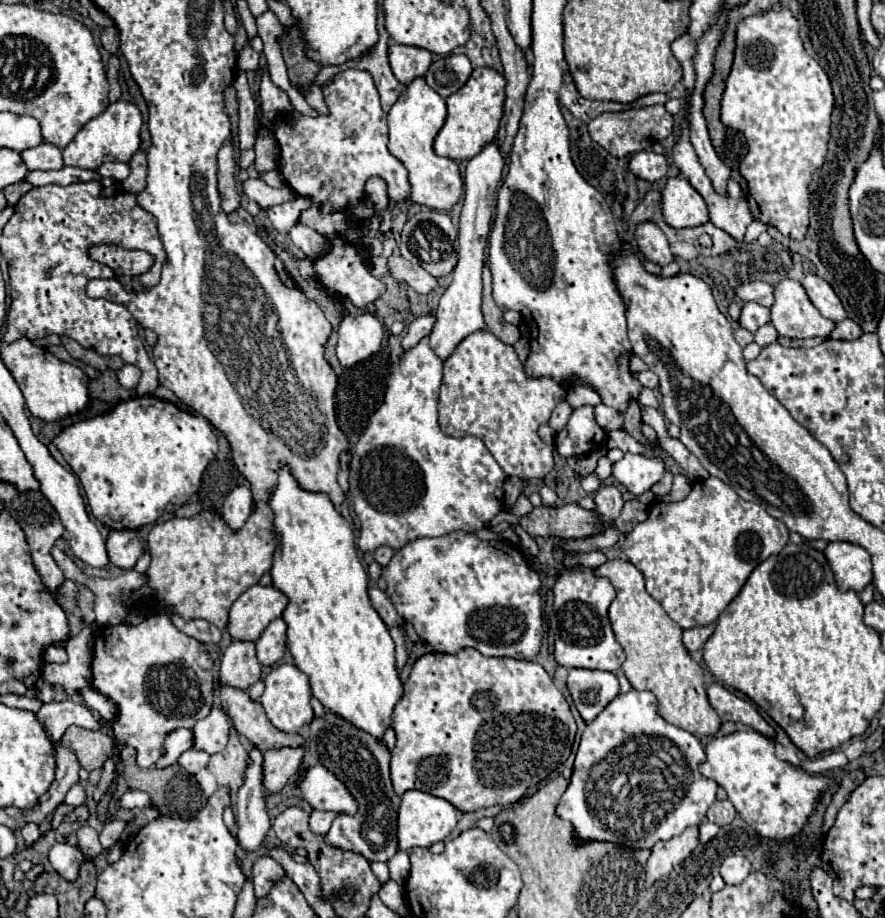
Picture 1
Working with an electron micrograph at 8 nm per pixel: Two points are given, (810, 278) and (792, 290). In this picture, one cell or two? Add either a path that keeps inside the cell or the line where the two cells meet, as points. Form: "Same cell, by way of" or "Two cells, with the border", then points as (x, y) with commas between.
Two cells, with the border (801, 282), (811, 303), (817, 307), (819, 313), (836, 324)

